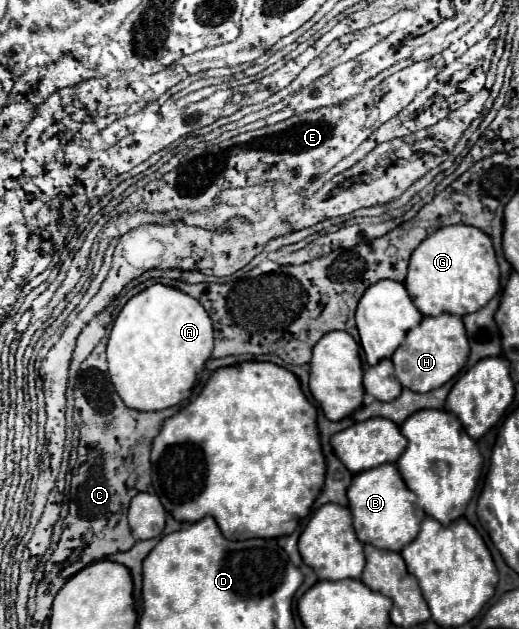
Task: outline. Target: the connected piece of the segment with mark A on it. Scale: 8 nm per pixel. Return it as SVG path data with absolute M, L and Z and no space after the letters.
M152 285L134 295L120 311L108 337L108 371L124 405L140 411L174 407L192 395L214 347L212 319L190 295Z

